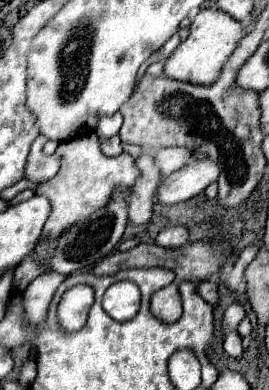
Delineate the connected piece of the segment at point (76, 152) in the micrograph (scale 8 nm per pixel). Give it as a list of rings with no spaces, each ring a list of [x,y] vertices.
[[[96,134],[80,136],[70,142],[64,142],[54,152],[60,158],[60,170],[54,178],[46,180],[44,184],[36,186],[36,194],[42,194],[50,200],[52,212],[44,224],[42,238],[46,240],[58,240],[68,228],[72,228],[76,222],[88,218],[96,210],[104,208],[112,192],[118,188],[132,188],[136,178],[140,176],[140,170],[136,168],[136,162],[130,154],[122,152],[120,156],[104,156],[100,150],[100,142]]]

